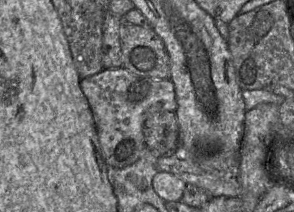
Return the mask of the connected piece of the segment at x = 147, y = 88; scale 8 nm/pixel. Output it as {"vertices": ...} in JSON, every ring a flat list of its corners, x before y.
{"vertices":[[124,67,103,69,82,78,80,87,91,108,103,160,107,167,124,168,135,163,146,149,143,126,148,113,176,111,176,95,171,79,138,76]]}

